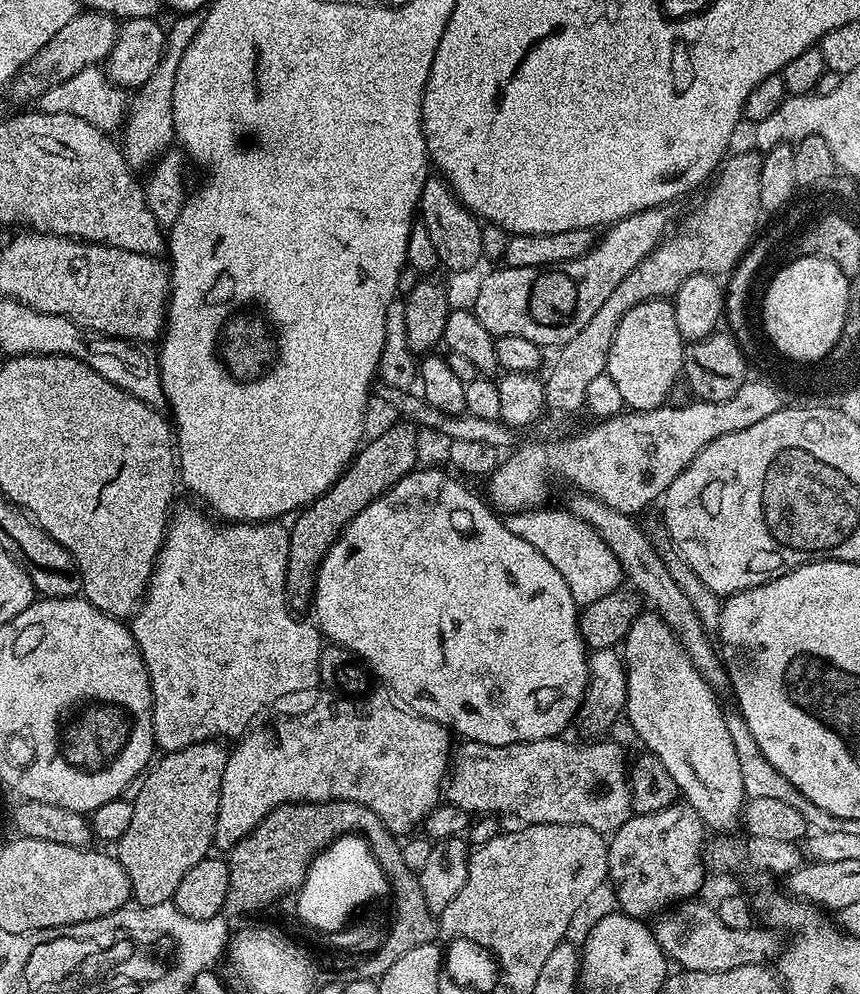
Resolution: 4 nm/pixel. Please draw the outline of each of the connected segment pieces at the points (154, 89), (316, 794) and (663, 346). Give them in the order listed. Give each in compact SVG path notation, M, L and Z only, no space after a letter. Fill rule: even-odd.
M200 9L194 12L187 12L175 17L171 26L167 27L165 33L164 54L162 63L146 83L138 90L137 96L131 106L126 128L121 138L122 151L129 165L133 168L151 165L161 154L166 152L175 139L175 132L172 128L172 100L174 77L177 74L178 64L185 54L186 47L193 41L194 36L201 29L206 20L206 10Z
M387 691L384 692L372 692L359 698L324 694L328 696L318 697L301 716L284 720L277 728L249 731L237 743L241 744L229 751L226 774L222 774L215 847L231 850L278 806L317 804L331 800L358 802L374 810L374 814L384 819L384 825L393 834L415 833L416 824L423 825L428 815L441 803L442 785L450 771L450 732L443 724L427 720L425 716L397 702Z
M671 299L647 300L625 314L610 342L607 370L622 394L625 409L645 412L669 403L668 395L682 376L685 347L686 341L678 334Z

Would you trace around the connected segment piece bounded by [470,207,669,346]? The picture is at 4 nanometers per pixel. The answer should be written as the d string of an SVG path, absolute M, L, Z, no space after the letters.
M663 207L648 208L633 216L616 221L607 229L605 236L586 254L570 262L553 264L547 268L510 268L500 266L476 288L476 301L470 304L478 322L490 330L492 336L527 338L541 346L559 346L570 342L602 302L664 239L668 228L668 216Z

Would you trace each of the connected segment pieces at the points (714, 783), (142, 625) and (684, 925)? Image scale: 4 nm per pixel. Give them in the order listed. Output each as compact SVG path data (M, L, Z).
M644 610L635 622L628 629L628 635L622 641L622 655L624 657L624 670L628 673L628 703L626 705L626 720L632 723L632 728L636 731L636 736L645 744L647 751L651 753L655 759L662 762L662 766L666 766L666 770L670 774L670 778L674 778L676 785L680 787L680 796L694 810L698 810L698 814L702 818L705 829L711 830L716 834L732 834L735 828L739 829L742 824L744 814L744 787L742 786L742 770L738 770L738 754L734 751L734 742L730 738L730 726L726 726L725 709L720 709L717 693L713 692L712 687L704 681L702 674L698 674L698 670L694 666L694 662L690 662L690 658L683 645L680 644L680 637L672 632L670 626L666 624L663 618L655 611Z
M199 507L196 508L184 508L169 519L168 533L164 535L164 544L160 548L156 566L148 580L148 589L144 591L140 607L136 609L130 620L132 637L138 642L152 687L152 729L156 739L156 748L164 754L177 752L203 740L219 741L224 738L220 736L243 737L253 727L252 719L267 704L272 704L275 700L282 699L283 696L292 696L295 692L304 692L307 688L317 687L320 679L322 633L315 623L308 621L307 624L304 620L295 620L292 617L294 612L290 607L290 598L286 594L289 529L285 525L283 528L283 523L280 522L257 522L254 524L217 522L211 515L205 514Z
M693 898L677 903L655 921L656 940L673 965L680 964L676 966L685 972L721 972L738 970L738 966L767 965L779 957L782 940L779 940L781 937L773 929L750 926L746 930L734 930L722 922L711 903L699 904L698 901Z

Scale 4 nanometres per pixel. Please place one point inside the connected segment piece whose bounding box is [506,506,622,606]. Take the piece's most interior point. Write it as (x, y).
(574, 549)

